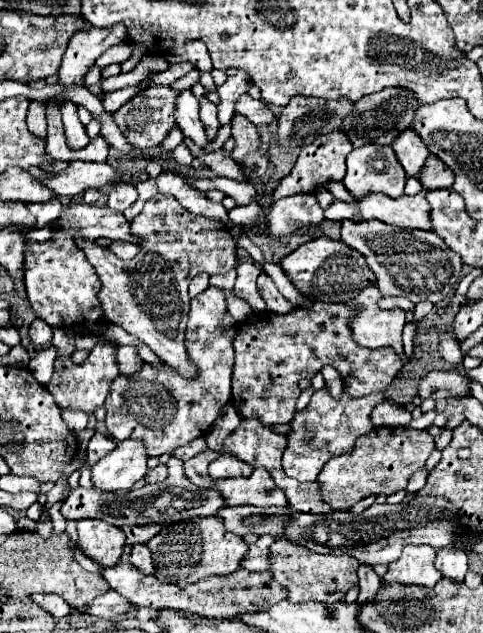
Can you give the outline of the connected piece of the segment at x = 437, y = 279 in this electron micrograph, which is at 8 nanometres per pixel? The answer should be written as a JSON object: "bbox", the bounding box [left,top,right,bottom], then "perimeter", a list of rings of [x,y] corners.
{"bbox":[341,220,461,304],"perimeter":[[[379,220],[371,222],[341,222],[341,240],[367,256],[367,264],[377,278],[383,296],[405,296],[413,304],[429,300],[433,304],[447,298],[459,282],[461,256],[429,230],[405,230]]]}

